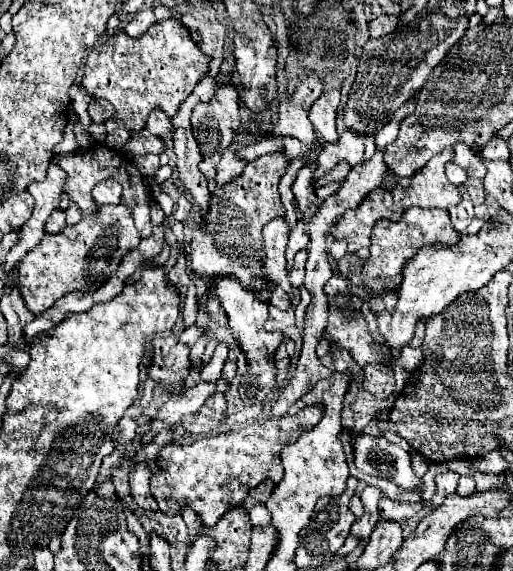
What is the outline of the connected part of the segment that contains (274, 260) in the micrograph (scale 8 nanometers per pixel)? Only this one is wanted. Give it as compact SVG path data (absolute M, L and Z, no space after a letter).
M283 218L271 220L263 228L263 252L265 252L265 274L271 282L287 293L290 299L294 297L293 288L285 272L285 248L287 248L289 226Z

